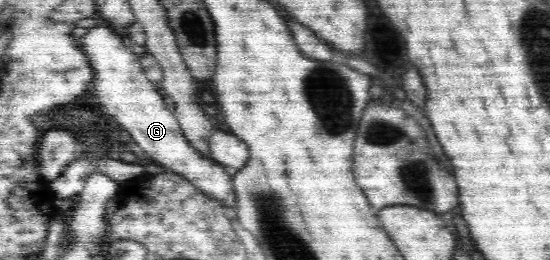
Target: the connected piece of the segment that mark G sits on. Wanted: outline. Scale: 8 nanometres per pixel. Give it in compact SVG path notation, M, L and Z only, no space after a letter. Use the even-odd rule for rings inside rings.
M96 25L88 28L86 35L78 40L78 45L93 67L93 82L100 110L114 117L114 121L128 131L148 159L183 175L204 194L236 209L233 177L224 171L224 166L202 154L185 138L177 116L164 103L163 95L155 88L155 82L147 78L140 57L132 52L124 34L109 26Z

